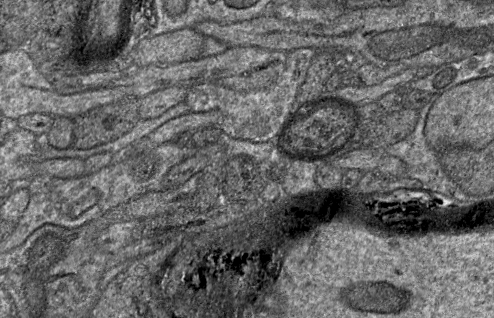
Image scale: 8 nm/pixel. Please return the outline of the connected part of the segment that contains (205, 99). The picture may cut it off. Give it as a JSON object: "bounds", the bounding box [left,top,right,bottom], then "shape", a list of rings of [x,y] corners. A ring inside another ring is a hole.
{"bounds":[184,47,317,142],"shape":[[[309,47],[287,52],[282,74],[267,88],[241,92],[214,83],[197,84],[187,89],[184,102],[188,105],[190,112],[220,110],[222,121],[219,129],[232,138],[252,142],[271,141],[287,111],[297,102],[299,89],[306,79],[308,68],[316,52],[317,50]]]}

